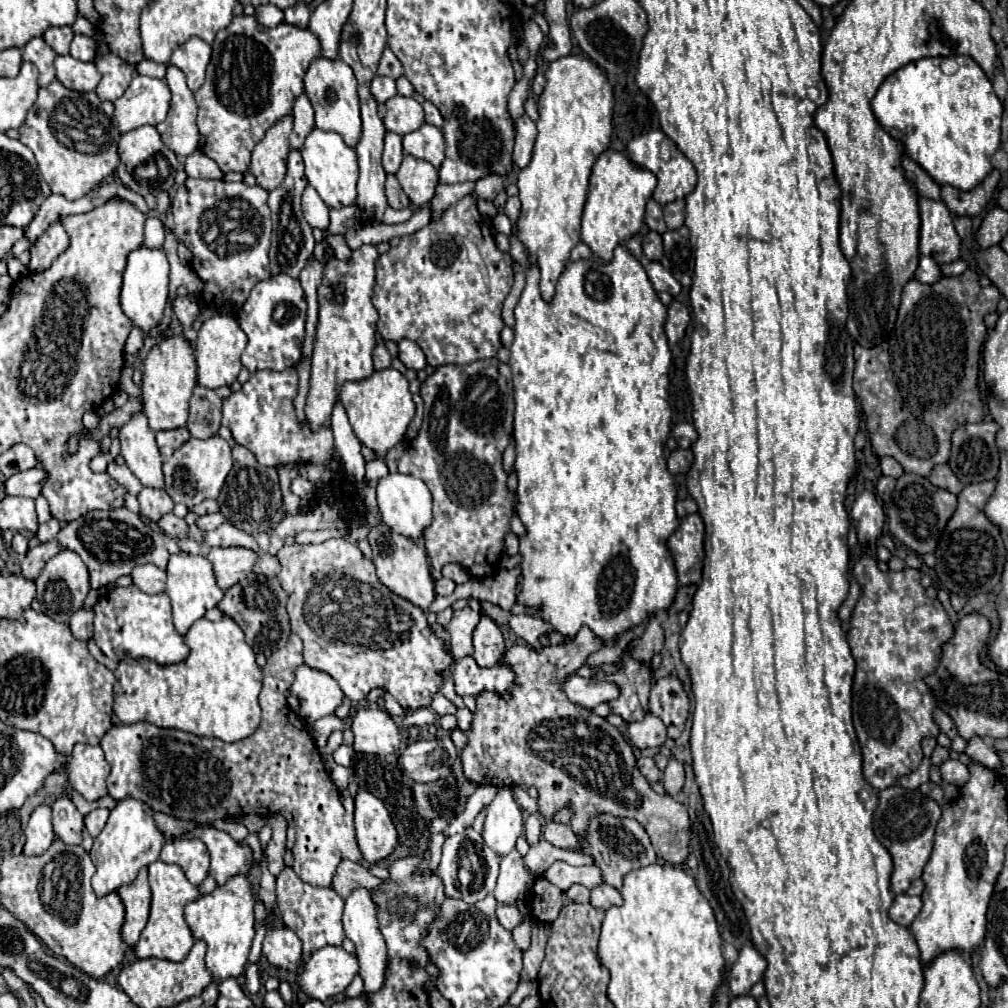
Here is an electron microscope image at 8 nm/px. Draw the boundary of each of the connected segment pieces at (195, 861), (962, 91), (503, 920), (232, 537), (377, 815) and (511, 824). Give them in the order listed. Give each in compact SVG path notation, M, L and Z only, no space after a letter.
M181 837L181 839L173 839L165 843L161 851L161 861L179 865L185 877L197 887L203 883L203 879L209 873L209 851L205 843L197 837L193 839Z
M969 56L923 57L897 69L877 89L871 109L879 125L903 145L905 155L919 163L937 185L951 185L959 191L975 189L991 173L991 155L1001 145L1003 107L983 69Z
M497 903L497 919L499 919L499 923L503 927L507 927L511 931L521 923L521 913L519 913L519 909L515 905Z
M223 523L213 531L205 531L203 543L209 547L247 547L247 549L253 549L259 553L257 541L251 535L247 535L245 531L239 531L231 523Z
M359 791L355 797L355 829L363 857L375 863L397 847L397 831L383 801L369 791Z
M503 787L499 789L497 797L491 801L491 805L487 807L487 819L483 825L483 841L489 849L495 851L497 857L505 857L507 853L511 853L515 849L515 841L517 837L523 833L523 815L519 805L515 803L515 799L511 797L511 789Z

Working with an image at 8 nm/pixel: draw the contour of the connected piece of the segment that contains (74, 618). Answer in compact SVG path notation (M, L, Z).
M81 607L71 615L69 627L77 639L87 641L93 635L93 609Z

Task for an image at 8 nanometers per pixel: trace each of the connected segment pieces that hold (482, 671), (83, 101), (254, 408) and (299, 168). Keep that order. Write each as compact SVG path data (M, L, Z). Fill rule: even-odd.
M467 655L453 663L451 677L457 695L477 697L485 691L491 691L503 699L509 699L509 689L513 687L515 681L515 671L507 663L499 663L493 667L479 667L475 659Z
M57 79L53 83L49 83L49 87L39 89L37 103L31 107L25 123L19 127L19 141L25 143L33 151L35 161L37 161L47 185L51 187L51 191L59 193L71 201L85 197L105 177L113 175L115 167L119 165L119 153L117 153L119 137L121 135L117 131L117 123L113 117L113 103L101 101L95 91L89 91L83 95L75 93L75 91L63 87ZM69 127L77 127L83 133L89 133L93 129L103 129L103 139L107 139L107 145L97 153L93 153L93 151L81 153L75 147L67 147L67 145L63 145L61 139L67 137L63 131L67 131Z
M257 371L241 387L241 391L231 393L223 401L223 421L221 425L229 427L233 439L247 447L261 465L279 467L289 463L311 463L323 465L333 457L333 431L331 425L321 425L317 431L311 431L309 423L299 423L295 417L293 399L297 395L299 379L297 371Z
M291 151L289 163L287 163L287 177L285 181L269 193L269 207L273 211L273 235L271 235L271 273L279 275L285 273L289 277L299 277L303 267L309 263L313 249L315 249L315 239L311 225L305 221L301 213L301 195L307 185L305 173L303 173L303 159L299 151Z

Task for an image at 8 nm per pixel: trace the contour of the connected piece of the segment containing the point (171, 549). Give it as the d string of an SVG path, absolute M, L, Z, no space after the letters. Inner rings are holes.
M125 507L109 511L89 511L87 515L67 523L57 535L61 547L75 551L89 569L91 589L99 589L107 583L117 581L121 575L129 575L135 565L153 563L159 569L167 567L167 561L173 553L179 553L175 539L165 533L149 529L137 513L131 513Z

